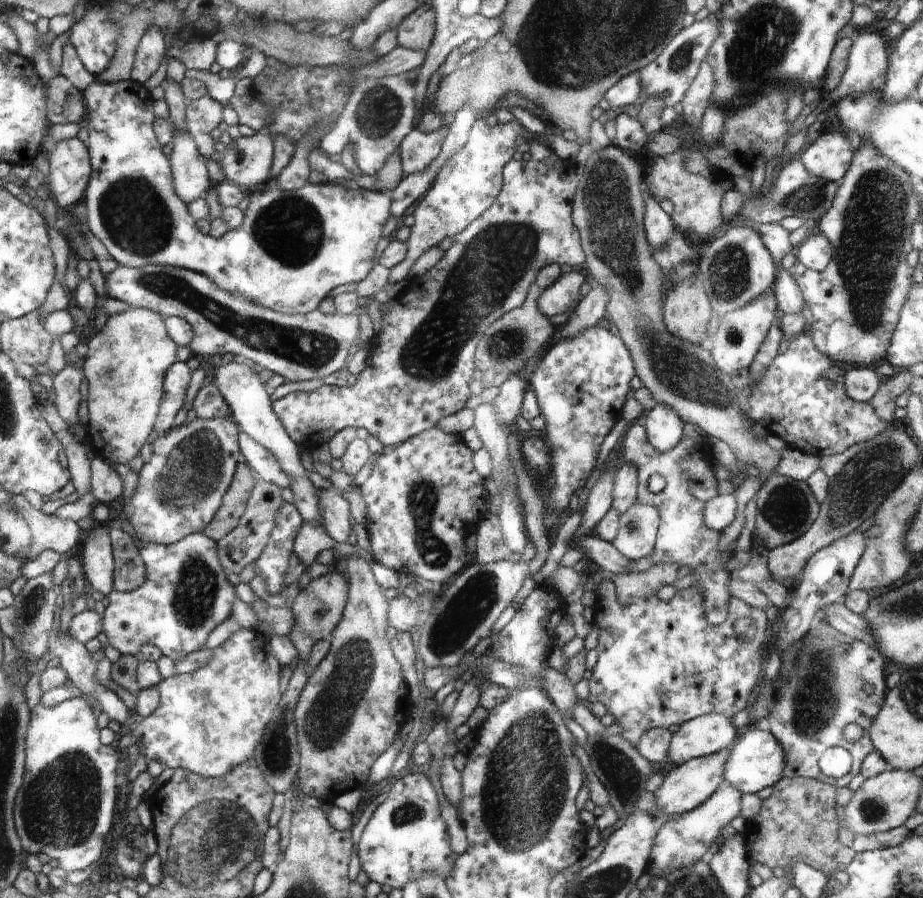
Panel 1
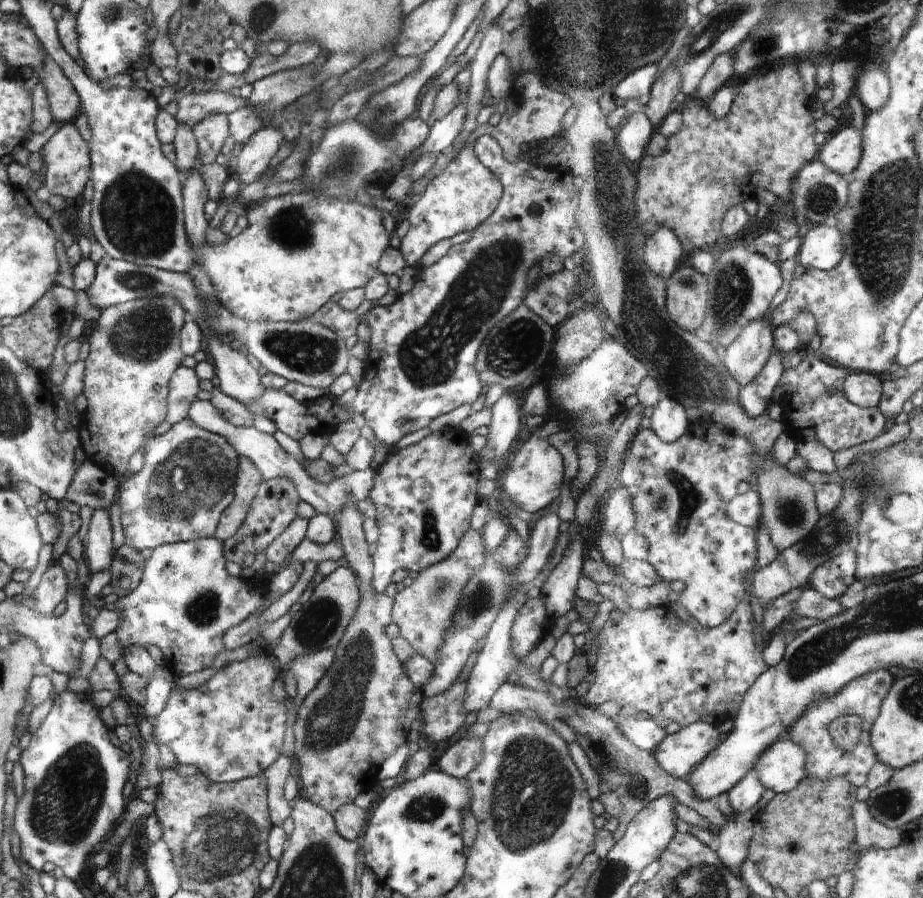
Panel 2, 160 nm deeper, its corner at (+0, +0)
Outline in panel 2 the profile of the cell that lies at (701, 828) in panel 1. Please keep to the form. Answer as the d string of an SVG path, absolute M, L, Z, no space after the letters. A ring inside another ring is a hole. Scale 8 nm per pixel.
M752 769L738 784L735 784L727 793L734 812L749 810L764 794L766 787L759 779L756 769Z

